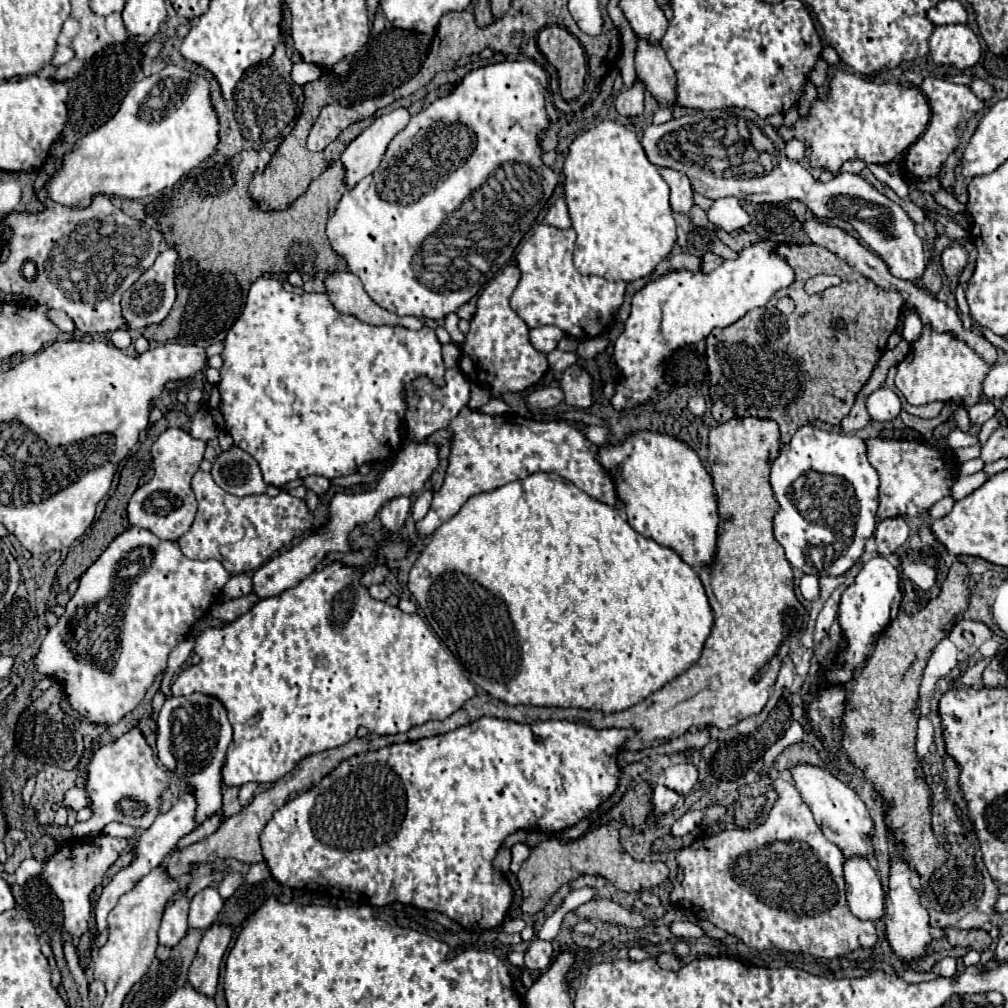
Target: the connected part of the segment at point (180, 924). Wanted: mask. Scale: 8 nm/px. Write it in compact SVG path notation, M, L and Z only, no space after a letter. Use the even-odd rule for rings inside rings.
M187 897L179 899L175 905L165 909L159 927L159 943L163 947L175 947L187 935L187 913L189 913Z

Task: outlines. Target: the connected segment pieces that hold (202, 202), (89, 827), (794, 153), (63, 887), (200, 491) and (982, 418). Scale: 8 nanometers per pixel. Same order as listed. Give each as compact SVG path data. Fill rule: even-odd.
M254 149L243 150L241 153L237 153L235 157L223 161L223 163L215 163L213 167L205 167L205 169L201 171L201 179L187 179L189 185L185 185L185 191L183 191L183 197L181 197L181 199L177 199L177 193L175 193L175 197L171 197L169 205L167 205L161 197L159 197L157 201L153 201L153 203L147 205L149 217L153 217L153 219L159 223L161 233L165 235L165 239L167 239L167 241L173 245L173 249L179 253L177 275L175 275L177 301L175 301L175 305L173 305L173 311L165 317L165 323L147 327L147 329L143 331L143 337L145 337L147 341L155 341L155 343L173 341L173 343L189 343L189 345L209 347L211 343L217 343L217 341L223 341L223 339L225 339L227 331L233 327L233 323L235 323L235 321L239 319L239 315L241 315L241 309L245 307L245 299L247 299L247 291L249 291L251 283L253 283L257 277L261 277L263 273L291 273L291 271L299 271L299 273L321 273L321 271L323 271L323 273L333 273L333 271L345 271L345 269L347 269L347 263L333 251L333 247L331 247L331 243L329 243L329 239L327 239L327 233L325 233L325 225L327 225L331 213L335 211L339 199L341 199L343 193L347 191L347 185L345 185L345 167L343 167L343 163L337 161L337 163L333 163L331 167L327 167L315 181L311 181L307 193L303 193L299 199L295 199L287 209L283 209L283 211L263 211L263 209L251 199L251 195L247 193L247 185L249 185L249 181L253 179L258 169L258 162L258 151Z
M133 727L123 737L109 745L99 747L89 763L87 791L93 801L93 817L87 823L77 823L73 833L85 837L89 833L101 833L111 821L125 823L137 829L149 829L155 817L161 813L161 795L169 789L171 777L163 765L159 765L155 751L145 741L143 733Z
M795 139L785 145L785 151L787 151L789 159L795 159L795 161L803 161L803 157L805 157L805 145Z
M97 835L85 839L77 849L65 851L65 843L55 851L47 861L43 861L41 879L51 887L51 891L63 903L63 931L71 937L81 937L87 933L89 919L91 919L91 891L103 883L107 869L117 861L119 853L129 847L127 839L111 837L111 835Z
M199 471L193 477L193 491L199 503L197 517L191 529L177 541L179 549L189 559L217 559L231 573L247 573L265 565L279 551L287 549L295 537L301 537L313 523L303 499L279 493L277 497L249 495L237 497L223 491L211 477L211 473Z
M979 401L973 407L969 407L967 413L969 413L971 425L979 427L979 425L983 425L987 419L991 419L995 415L995 407L993 407L991 401Z

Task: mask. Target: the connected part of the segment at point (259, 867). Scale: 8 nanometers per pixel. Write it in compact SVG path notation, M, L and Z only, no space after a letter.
M262 861L250 866L248 873L245 876L245 881L249 884L256 884L262 882L271 876L267 864Z

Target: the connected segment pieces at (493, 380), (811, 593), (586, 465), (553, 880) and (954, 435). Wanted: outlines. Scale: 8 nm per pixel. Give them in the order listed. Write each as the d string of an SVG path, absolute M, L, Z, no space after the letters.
M507 265L479 295L477 313L471 319L471 331L465 335L461 347L459 367L469 381L485 385L497 397L505 391L523 391L535 385L549 369L545 353L539 353L529 343L529 329L525 321L509 307L509 297L515 291L521 273L515 265Z
M803 575L799 581L799 591L805 599L813 601L819 597L819 581L815 575Z
M465 407L449 427L453 431L453 449L449 455L445 483L437 493L433 493L433 503L425 519L417 523L417 531L421 535L431 535L437 527L457 515L469 497L493 491L511 481L521 481L537 471L555 471L563 479L581 487L581 491L593 499L609 503L617 509L623 507L615 495L613 481L595 459L597 445L589 443L567 421L541 423L519 415L509 417L507 413L491 417Z
M601 825L569 843L559 843L557 839L547 839L531 849L531 855L525 859L525 863L521 865L521 871L517 875L519 885L523 889L523 905L521 905L523 913L527 913L527 915L539 913L549 903L551 895L555 891L559 891L561 885L573 881L575 877L579 877L583 873L601 875L601 877L609 879L613 885L617 885L621 891L651 889L659 883L663 883L669 875L667 865L661 861L655 861L655 863L635 861L631 855L627 855L623 851L623 847L619 853L619 831L611 825Z
M955 429L949 434L947 442L951 448L956 448L956 446L976 445L979 440L976 436L970 436L960 429Z

